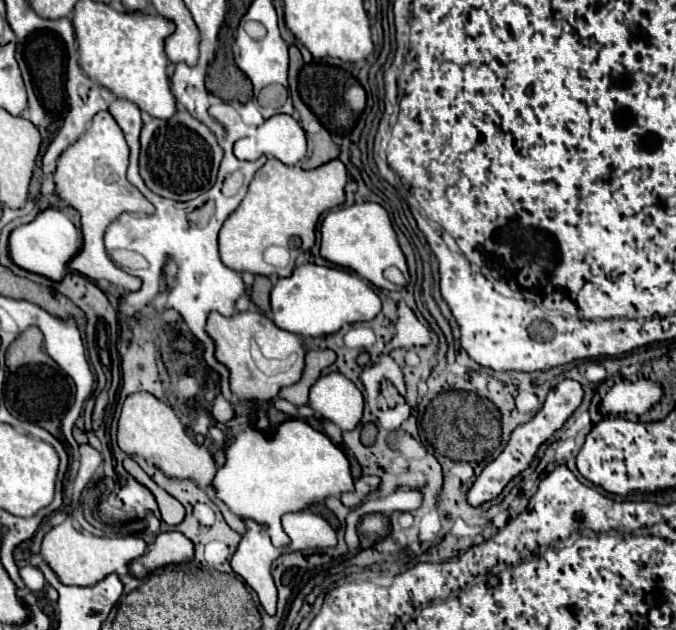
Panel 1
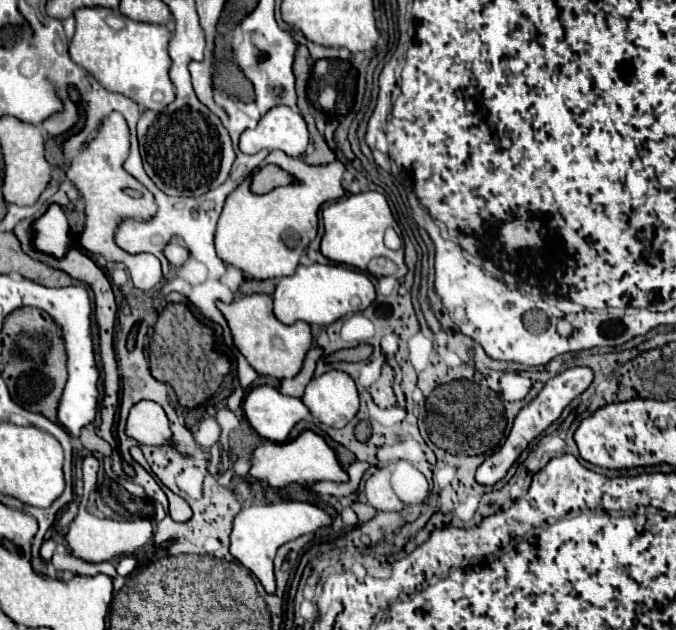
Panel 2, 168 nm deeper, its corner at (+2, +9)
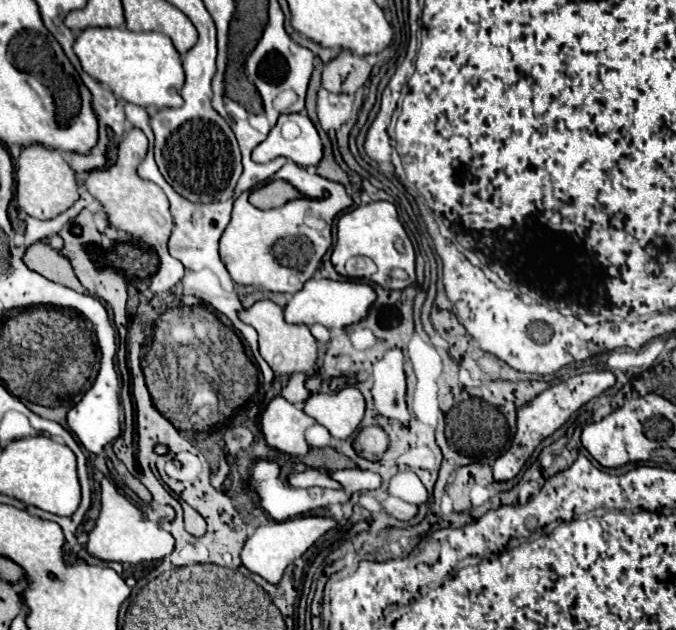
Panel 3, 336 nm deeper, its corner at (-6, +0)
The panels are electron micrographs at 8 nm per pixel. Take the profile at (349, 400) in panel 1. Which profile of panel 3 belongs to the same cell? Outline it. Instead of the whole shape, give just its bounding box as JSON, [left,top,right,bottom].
[302,387,364,439]

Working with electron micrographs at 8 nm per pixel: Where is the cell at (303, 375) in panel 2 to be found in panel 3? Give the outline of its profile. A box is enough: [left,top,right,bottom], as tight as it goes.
[282,373,310,405]

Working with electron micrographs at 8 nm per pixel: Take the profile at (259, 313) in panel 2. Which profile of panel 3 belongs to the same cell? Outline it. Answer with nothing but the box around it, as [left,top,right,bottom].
[240,301,318,375]

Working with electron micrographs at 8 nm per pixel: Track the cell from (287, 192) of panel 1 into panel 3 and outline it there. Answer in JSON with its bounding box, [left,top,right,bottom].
[220,182,352,293]

